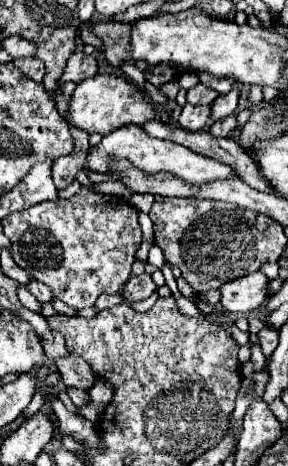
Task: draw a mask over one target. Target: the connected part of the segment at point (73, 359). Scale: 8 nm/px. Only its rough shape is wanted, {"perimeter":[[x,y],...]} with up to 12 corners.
{"perimeter":[[76,354],[58,358],[56,368],[66,388],[90,390],[98,380]]}

